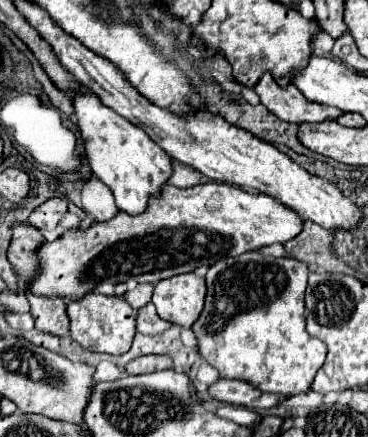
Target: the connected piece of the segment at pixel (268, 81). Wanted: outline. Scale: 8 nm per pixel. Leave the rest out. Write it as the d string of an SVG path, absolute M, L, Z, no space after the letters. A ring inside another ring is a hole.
M266 72L262 80L258 80L254 90L260 96L260 102L286 122L294 124L324 122L324 120L334 120L342 114L342 110L338 108L326 108L324 104L314 104L306 100L302 92L294 88L294 84L288 84L286 88L278 86L270 72Z

